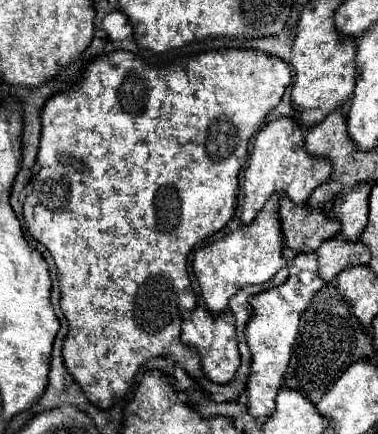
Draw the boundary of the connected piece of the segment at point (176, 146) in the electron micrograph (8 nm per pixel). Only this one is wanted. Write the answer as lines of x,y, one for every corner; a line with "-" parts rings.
255,49
205,51
205,53
195,55
195,57
192,55
177,59
169,65
151,65
149,61
145,61
143,57
139,57
131,51
111,51
111,53
101,53
99,57
95,57
85,67
83,75
71,87
65,87
47,99
43,113
41,113
41,143
39,143
39,153
37,153
37,175
33,177
31,193
27,195
27,199
23,203
23,213
25,213
25,223
27,223
29,233
33,235
33,239
37,239
39,243
43,243
49,249
49,253
53,255
55,265
57,265
59,289
61,289
61,311
65,313
65,317
69,321
69,333
63,339
65,367
73,375
73,379
81,385
81,389
85,391
89,401
95,403
97,407
109,409
113,403
117,403
131,387
137,369
147,359
157,357
157,355
165,355
165,357
171,357
173,361
177,361
205,391
209,391
211,395
219,395
225,401
235,401
239,397
239,393
245,389
247,377
249,377
249,365
251,365
251,351
245,349
245,335
243,335
245,323
251,317
247,297
283,283
287,279
287,269
279,271
279,275
269,283
249,285
243,291
237,291
237,295
235,295
235,319
237,319
237,333
239,333
241,365
239,365
235,377
225,385
217,385
206,378
201,369
199,353
195,351
195,347
181,343
179,335
181,335
183,313
189,309
185,309
183,303
181,303
181,309
169,307
171,303
167,303
167,301
183,301
183,299
159,299
159,297
195,297
191,291
191,281
189,281
189,273
187,273
187,255
199,241
217,233
235,215
237,193
239,193
237,175
239,175
239,169
247,161
249,137
257,129
261,129
267,115
279,105
291,79
293,79
293,71
283,59
255,51

